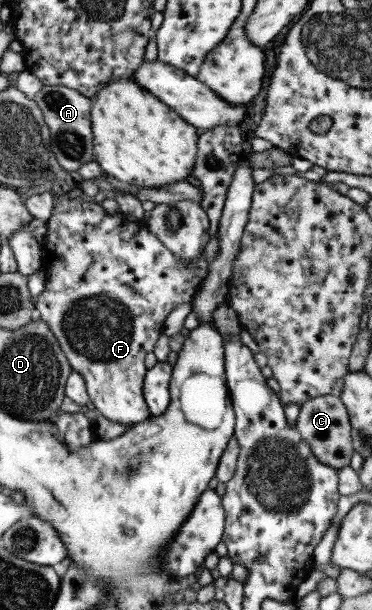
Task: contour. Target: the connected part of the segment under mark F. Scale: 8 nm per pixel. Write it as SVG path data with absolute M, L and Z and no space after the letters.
M65 194L52 195L52 197L53 209L51 209L51 215L45 223L47 233L45 233L45 237L41 241L44 254L43 273L45 274L45 281L41 294L37 295L37 298L33 300L35 318L47 323L47 327L53 333L53 337L57 339L70 369L83 377L88 399L100 415L114 423L121 423L129 427L150 417L142 397L142 382L146 373L143 357L153 351L153 345L155 345L157 337L162 334L165 316L177 306L188 306L194 295L193 289L206 276L207 261L204 252L201 252L199 258L193 260L193 262L179 262L173 256L173 252L163 246L161 240L148 230L147 225L143 224L143 220L129 222L120 213L107 214L99 204L83 201L79 197L69 199Z

